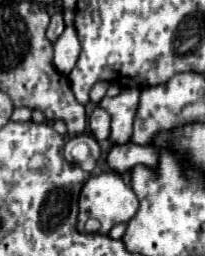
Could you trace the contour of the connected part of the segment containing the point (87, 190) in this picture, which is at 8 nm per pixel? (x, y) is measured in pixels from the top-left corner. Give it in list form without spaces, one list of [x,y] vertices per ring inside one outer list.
[[[101,172],[97,176],[89,176],[87,182],[83,184],[81,188],[81,194],[79,194],[79,218],[77,218],[77,230],[79,232],[85,232],[85,222],[87,218],[97,218],[101,222],[101,228],[99,228],[99,234],[109,234],[109,230],[115,226],[115,224],[121,224],[121,222],[129,222],[135,212],[139,208],[139,200],[135,196],[135,192],[131,190],[131,186],[125,184],[125,180],[121,178],[121,174],[117,172]]]

